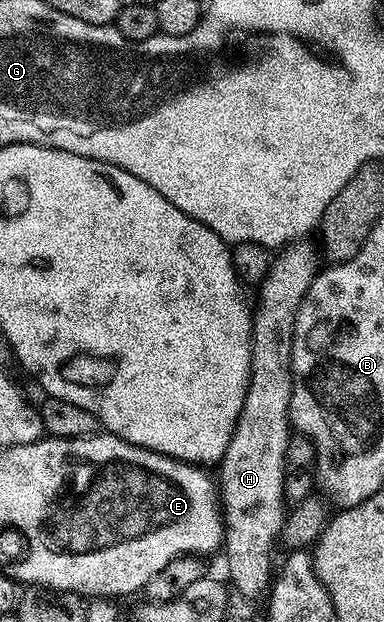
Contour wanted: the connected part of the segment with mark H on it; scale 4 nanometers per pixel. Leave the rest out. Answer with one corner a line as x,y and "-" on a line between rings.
303,238
298,242
292,242
282,249
272,259
271,269
268,270
267,276
263,279
263,283
258,285
257,292
259,292
259,305
254,305
253,315
251,317
251,381
247,387
247,393
245,394
245,402
243,403
243,409
241,414
237,418
237,426
233,430
233,438
229,442
229,446
225,450
223,459
219,461
217,465
217,471
219,471
219,480
217,476
217,496
221,501
221,519
223,527
225,529
225,549
227,548
227,572
231,575
229,584
232,589
235,588
243,596
259,596
268,591
273,583
273,568
271,572
271,546
276,544
277,539
280,537
283,521
285,519
285,493
283,490
283,478
287,470
289,463
289,457
287,457
287,443
290,442
291,436
293,437
293,429
289,423
289,413
291,410
291,347
293,346
293,330
295,329
295,315
297,310
301,306
301,302
305,298
305,294
309,290
309,286
315,281
315,277
319,275
321,271
321,263
319,264
319,256
321,260
321,252
318,247
315,248
310,244
310,239

